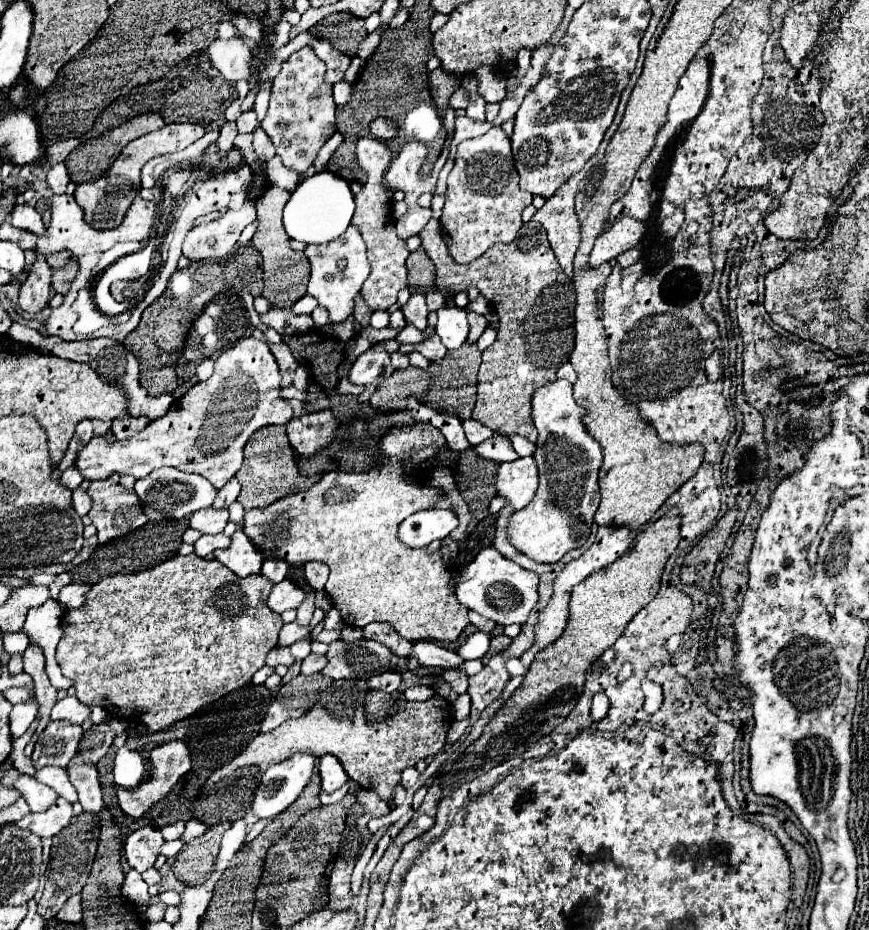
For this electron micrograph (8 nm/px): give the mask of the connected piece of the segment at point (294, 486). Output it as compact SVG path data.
M265 426L261 430L257 430L247 446L245 446L245 462L239 468L239 472L235 474L239 484L241 484L241 494L239 494L239 502L243 504L245 510L253 510L253 508L267 508L269 504L273 504L275 500L287 496L287 494L297 494L303 492L307 488L311 488L315 482L319 482L319 476L301 476L295 474L295 466L291 468L291 454L289 450L279 450L279 426Z

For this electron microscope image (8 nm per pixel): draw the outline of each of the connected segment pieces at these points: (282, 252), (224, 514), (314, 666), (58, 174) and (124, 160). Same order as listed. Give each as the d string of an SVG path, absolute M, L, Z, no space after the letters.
M267 188L259 198L257 198L257 232L253 236L253 246L261 252L263 256L263 270L265 270L265 288L263 288L263 298L267 298L271 302L271 306L275 308L289 308L291 304L295 304L299 298L305 296L307 292L307 282L311 278L311 264L309 258L303 252L297 252L289 246L289 236L283 228L283 208L289 200L289 192L283 188Z
M205 508L191 516L189 526L195 530L201 530L203 534L219 534L223 532L225 524L229 522L229 510L227 508Z
M309 654L309 656L303 660L301 674L303 674L303 676L309 676L309 674L315 674L315 672L321 672L325 666L327 666L327 658L325 658L325 656Z
M57 164L53 168L49 168L47 172L47 184L55 194L65 194L65 188L69 184L69 174L65 164Z
M167 124L163 130L155 130L151 134L145 134L141 138L135 138L133 142L129 142L123 148L121 156L111 166L111 170L107 170L107 174L103 178L99 178L97 182L91 182L91 184L77 186L75 200L85 212L85 222L89 226L93 226L95 230L117 228L123 222L125 212L129 210L131 202L135 200L135 196L141 190L141 168L145 166L145 162L149 162L151 158L161 156L161 154L179 152L179 150L187 148L189 144L193 144L195 140L199 140L203 134L205 134L205 128L201 124Z

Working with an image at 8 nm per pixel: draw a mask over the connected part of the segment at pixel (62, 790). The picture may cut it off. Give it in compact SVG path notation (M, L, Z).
M41 768L41 770L35 774L35 778L37 778L39 782L45 782L47 786L51 786L53 790L57 790L59 796L63 796L63 798L67 798L67 800L71 800L71 802L76 802L73 804L74 815L78 816L81 814L83 811L82 806L77 802L77 792L75 792L75 788L71 786L65 768Z

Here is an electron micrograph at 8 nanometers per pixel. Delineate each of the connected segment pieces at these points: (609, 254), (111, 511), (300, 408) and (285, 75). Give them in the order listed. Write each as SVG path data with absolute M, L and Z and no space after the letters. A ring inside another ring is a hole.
M619 218L615 220L597 240L593 252L589 256L591 266L601 266L603 262L615 260L621 252L635 248L645 234L645 224L635 218Z
M113 478L91 482L89 496L93 498L89 518L97 526L100 545L125 536L147 522L137 494L125 490Z
M291 400L291 406L295 410L295 418L291 420L291 424L287 424L291 448L303 458L311 458L319 450L329 448L335 440L335 432L343 426L337 418L333 418L333 412L313 412L299 400Z
M309 46L291 54L273 80L269 110L261 122L261 128L267 132L287 168L295 170L295 164L303 162L307 170L315 162L321 146L337 130L335 108L337 104L333 102L333 86L325 82L325 62L319 60Z

